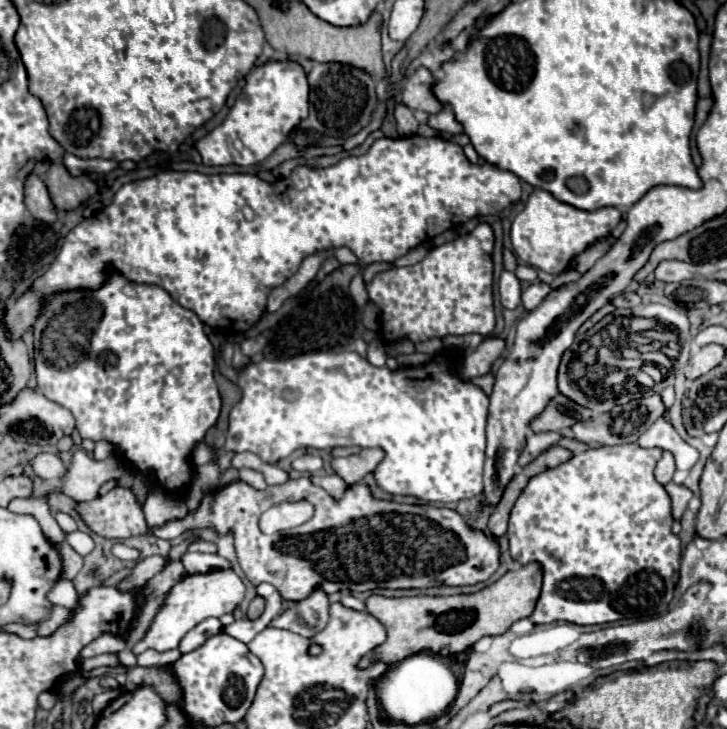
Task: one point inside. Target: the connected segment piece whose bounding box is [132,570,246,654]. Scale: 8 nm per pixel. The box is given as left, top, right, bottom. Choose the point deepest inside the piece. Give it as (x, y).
(195, 598)

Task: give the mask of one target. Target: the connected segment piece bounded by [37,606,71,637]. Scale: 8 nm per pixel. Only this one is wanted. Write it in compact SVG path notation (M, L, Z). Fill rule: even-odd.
M53 606L50 618L47 620L47 624L44 624L44 628L38 629L38 631L40 630L40 633L37 632L37 636L45 637L53 634L57 628L64 624L70 617L71 611L68 608Z

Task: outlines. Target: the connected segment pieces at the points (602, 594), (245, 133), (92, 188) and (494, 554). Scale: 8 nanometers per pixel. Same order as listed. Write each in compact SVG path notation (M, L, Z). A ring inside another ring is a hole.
M622 444L622 446L600 446L600 448L590 448L586 452L574 454L572 460L566 464L560 464L556 468L550 468L538 476L534 476L528 486L524 488L522 496L516 500L514 510L510 514L510 524L508 524L508 540L510 540L510 554L516 562L526 564L526 562L540 562L544 568L544 586L540 600L536 604L536 610L532 612L530 620L534 624L552 624L552 622L572 622L572 624L606 624L606 622L616 622L616 620L648 620L656 618L658 614L666 614L668 604L674 596L674 588L678 582L678 568L680 568L680 540L678 536L672 534L672 510L670 510L670 496L664 490L660 482L654 478L654 466L662 458L662 448L640 448L638 444Z
M268 62L254 66L246 76L246 86L226 120L196 142L196 150L206 166L252 166L266 160L290 134L290 130L308 116L306 72L296 62Z
M52 164L46 172L46 188L56 210L76 210L80 204L90 200L98 188L88 176L70 176L64 164Z
M306 476L268 486L266 490L256 490L246 482L234 482L216 496L208 494L198 512L154 530L146 526L134 494L120 486L90 502L80 502L78 512L82 520L104 538L130 538L136 534L176 538L184 530L198 530L204 526L220 534L232 532L238 562L246 578L254 586L260 582L272 584L288 602L300 602L318 588L326 594L334 594L340 590L370 592L376 588L466 586L488 580L500 564L496 542L472 530L456 510L376 500L362 484L350 486L344 498L334 502L326 490L314 486ZM298 500L308 500L314 506L314 516L306 524L272 536L260 532L258 518L264 510L278 502Z

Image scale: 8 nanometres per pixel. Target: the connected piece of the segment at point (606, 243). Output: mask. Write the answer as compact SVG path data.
M608 236L606 240L600 240L598 244L591 245L572 260L570 268L572 268L572 270L578 270L581 274L586 273L590 270L590 266L594 266L594 264L610 250L612 244L614 244L614 238Z

